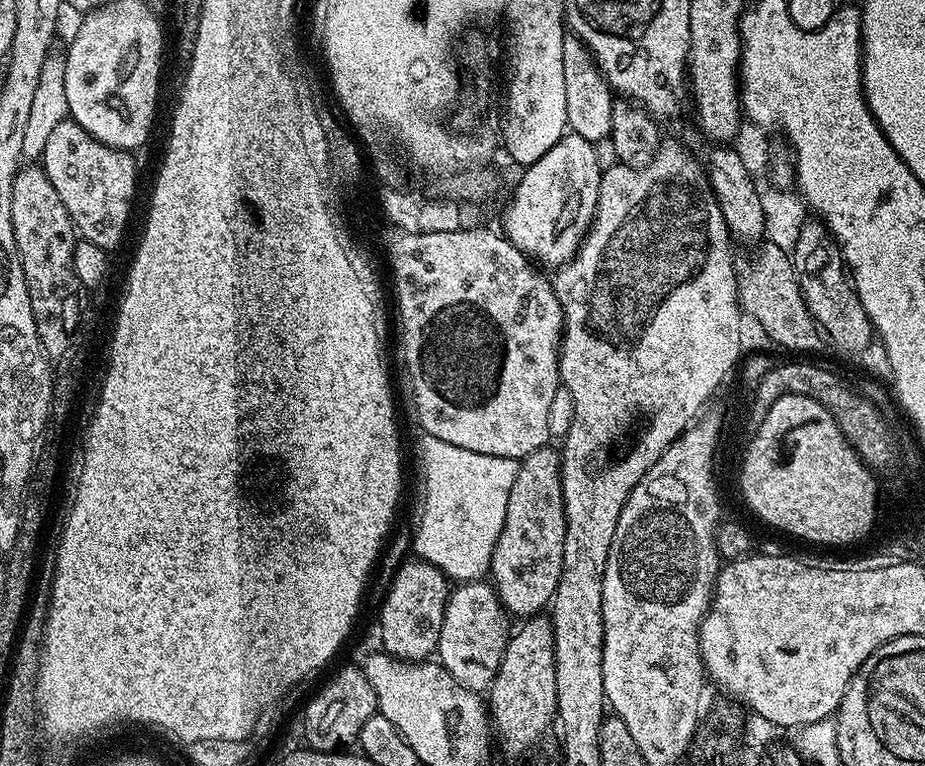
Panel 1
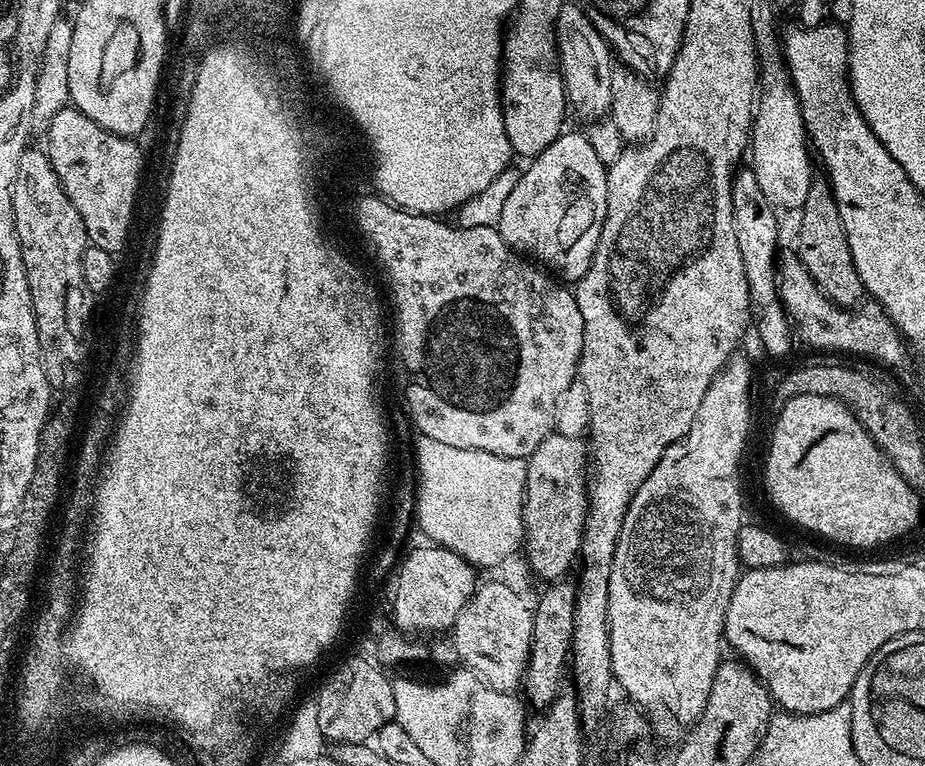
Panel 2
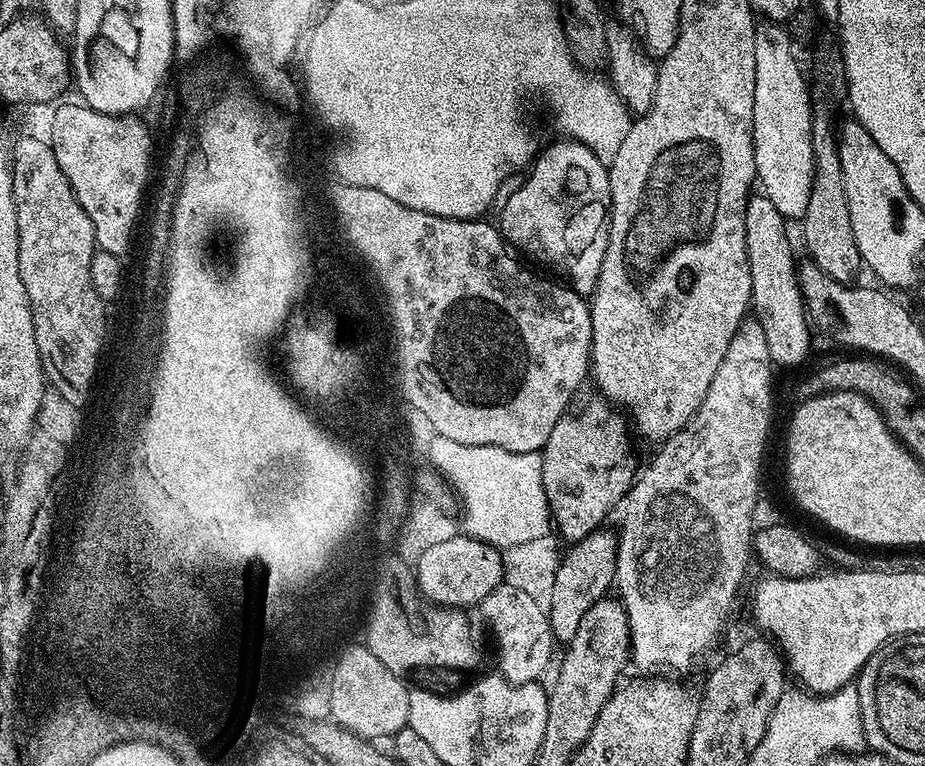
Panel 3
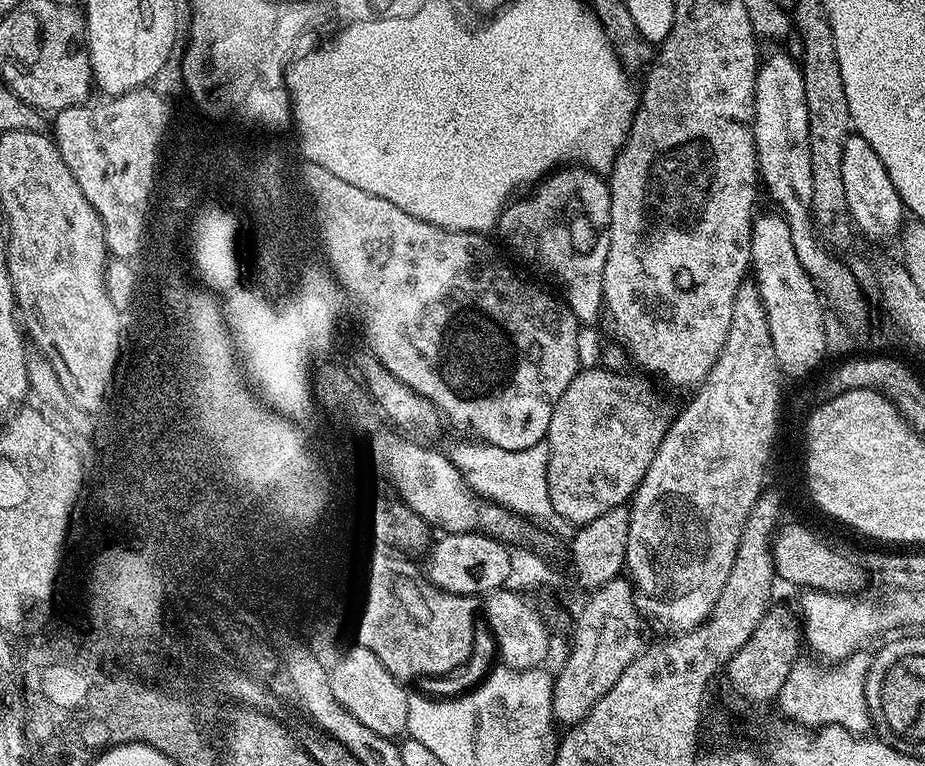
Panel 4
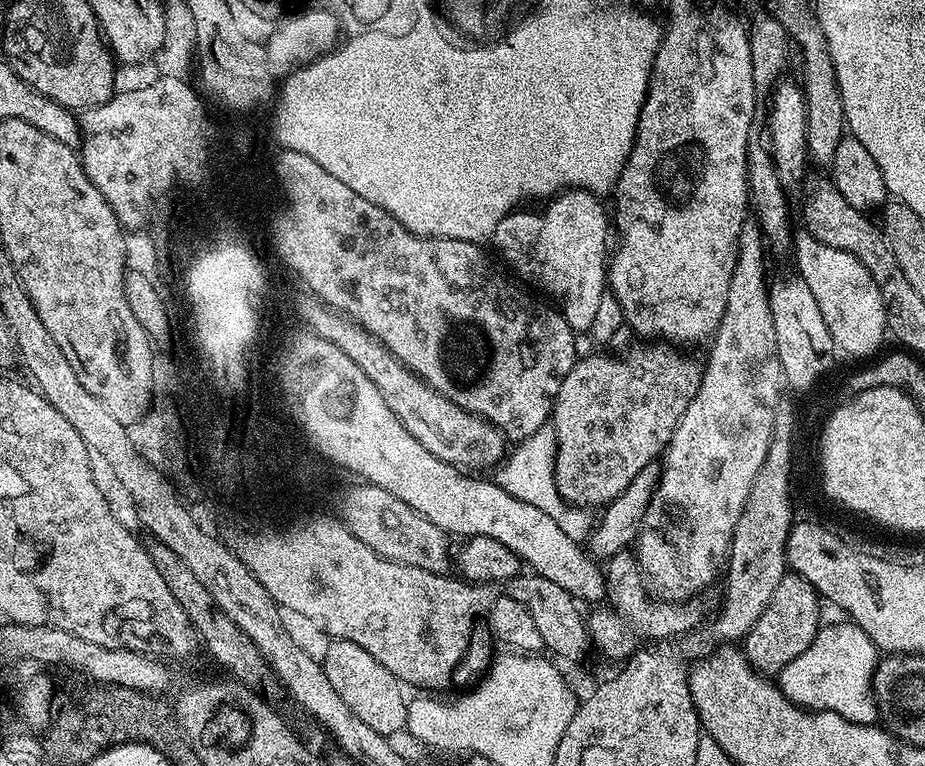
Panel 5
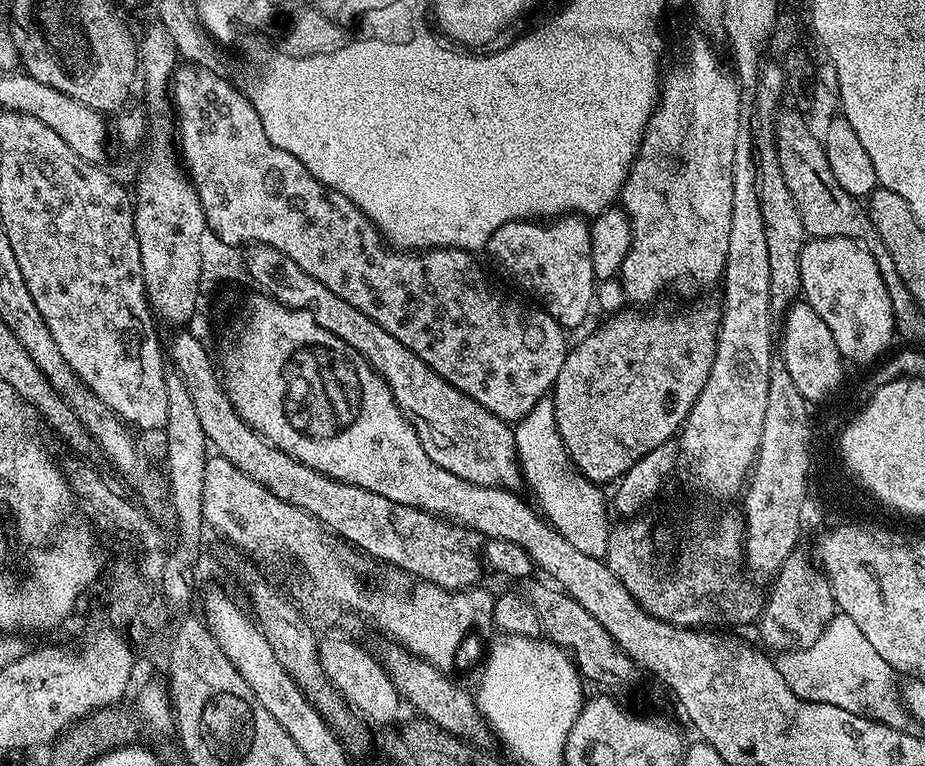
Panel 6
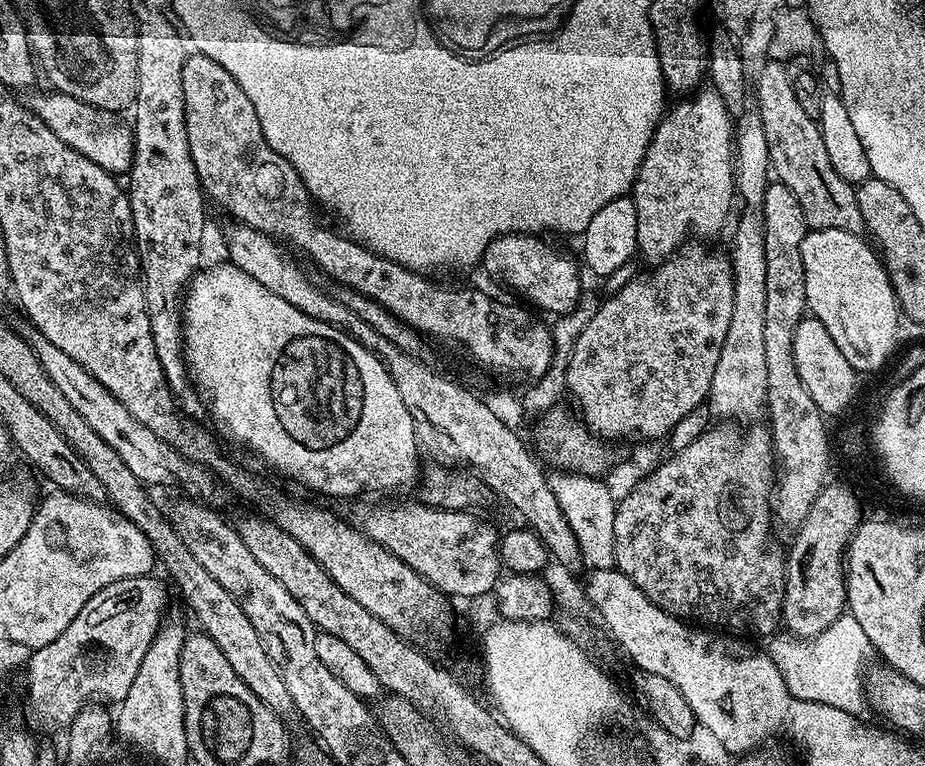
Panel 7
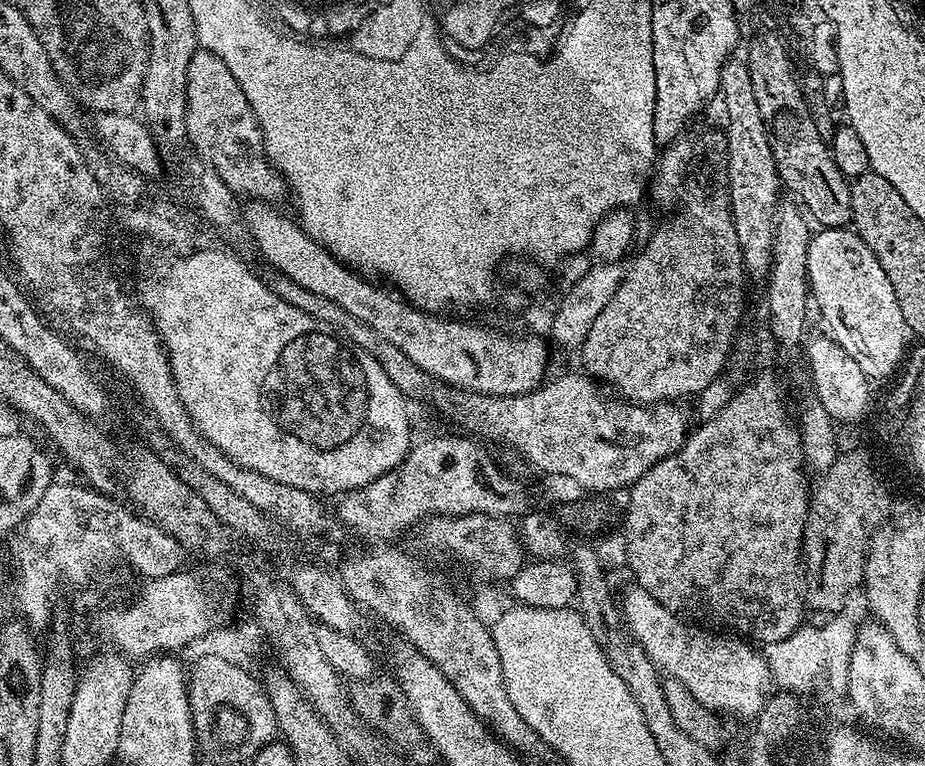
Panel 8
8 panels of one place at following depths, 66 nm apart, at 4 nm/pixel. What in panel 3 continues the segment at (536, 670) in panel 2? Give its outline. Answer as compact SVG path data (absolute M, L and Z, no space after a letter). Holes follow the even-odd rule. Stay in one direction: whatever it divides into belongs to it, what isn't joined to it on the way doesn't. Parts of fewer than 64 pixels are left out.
M601 526L595 532L586 534L586 538L575 541L571 545L573 548L565 554L564 561L560 560L556 564L558 574L555 575L555 596L552 597L553 608L548 614L548 622L557 641L572 640L586 610L590 610L594 602L605 599L615 585L619 539L615 531L607 532L606 529Z

